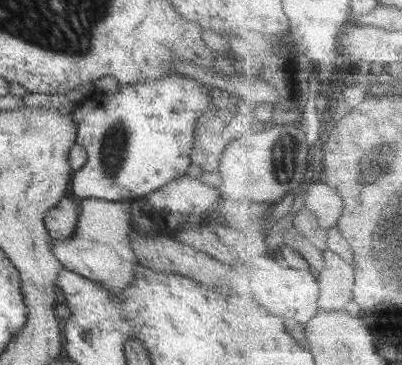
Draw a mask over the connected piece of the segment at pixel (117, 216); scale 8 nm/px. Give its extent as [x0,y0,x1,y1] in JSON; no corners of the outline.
[51,199,138,297]

